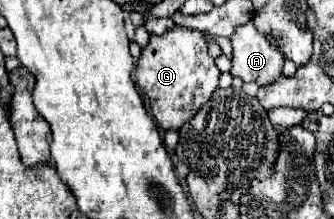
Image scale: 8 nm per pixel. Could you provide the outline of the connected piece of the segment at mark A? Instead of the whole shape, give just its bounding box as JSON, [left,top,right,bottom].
[232,22,284,86]

